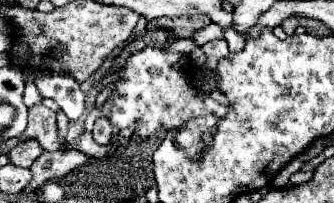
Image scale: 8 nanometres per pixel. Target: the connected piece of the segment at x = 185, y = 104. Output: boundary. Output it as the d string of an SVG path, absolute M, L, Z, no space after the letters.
M147 46L145 50L127 58L121 80L115 82L111 92L119 92L113 98L111 124L121 130L135 126L135 134L141 138L155 134L159 128L181 128L197 120L207 126L215 126L227 114L227 108L211 100L209 96L197 96L197 90L187 80L187 70L177 68L179 58L181 54L167 52L157 46Z

